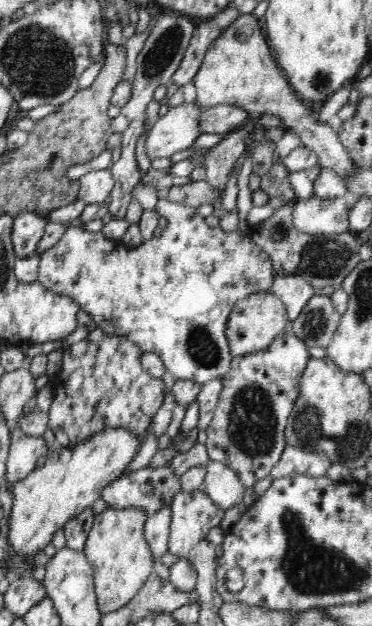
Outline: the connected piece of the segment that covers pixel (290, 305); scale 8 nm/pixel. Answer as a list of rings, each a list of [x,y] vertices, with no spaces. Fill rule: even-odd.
[[[297,275],[276,277],[269,290],[284,303],[290,321],[299,318],[308,300],[316,292],[314,287]]]

